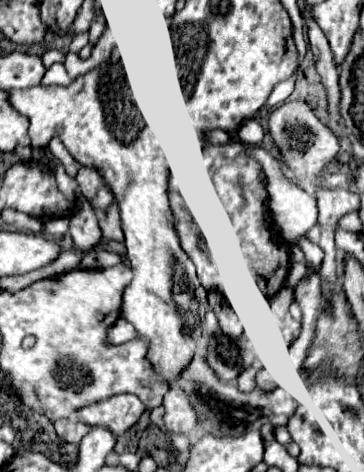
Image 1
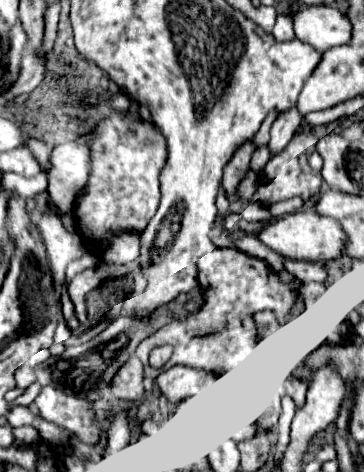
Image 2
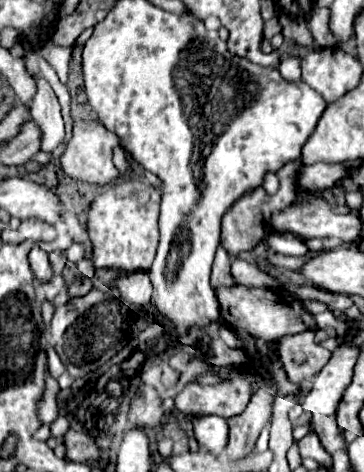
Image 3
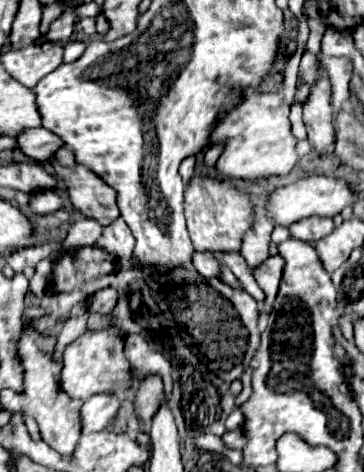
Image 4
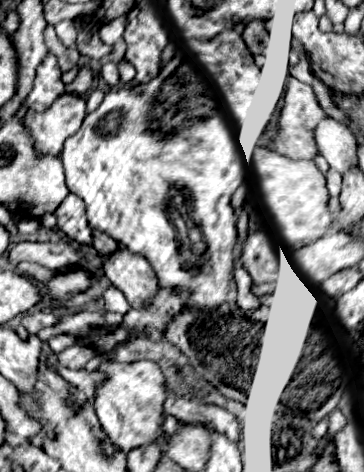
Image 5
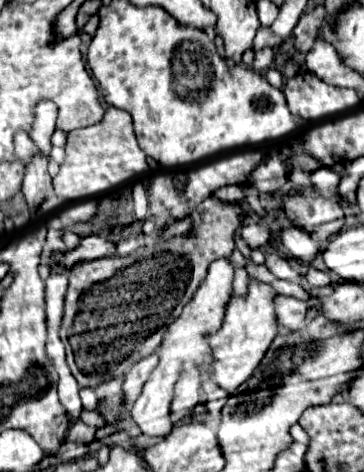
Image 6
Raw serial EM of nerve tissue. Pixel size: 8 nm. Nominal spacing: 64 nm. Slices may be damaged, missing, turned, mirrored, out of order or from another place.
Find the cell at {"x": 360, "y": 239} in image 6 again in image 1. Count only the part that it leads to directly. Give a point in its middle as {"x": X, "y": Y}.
{"x": 4, "y": 253}

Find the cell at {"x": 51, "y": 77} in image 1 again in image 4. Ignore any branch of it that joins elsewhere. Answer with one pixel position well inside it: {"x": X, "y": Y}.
{"x": 73, "y": 52}

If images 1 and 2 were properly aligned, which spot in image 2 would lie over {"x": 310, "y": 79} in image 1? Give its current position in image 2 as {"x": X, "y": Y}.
{"x": 61, "y": 44}

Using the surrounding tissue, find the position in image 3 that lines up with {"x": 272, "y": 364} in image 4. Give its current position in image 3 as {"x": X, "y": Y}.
{"x": 36, "y": 361}

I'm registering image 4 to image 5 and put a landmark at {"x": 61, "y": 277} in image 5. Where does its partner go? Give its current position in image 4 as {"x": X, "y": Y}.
{"x": 30, "y": 204}

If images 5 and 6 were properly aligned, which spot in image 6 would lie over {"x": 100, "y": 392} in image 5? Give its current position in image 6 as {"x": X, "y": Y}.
{"x": 259, "y": 339}

